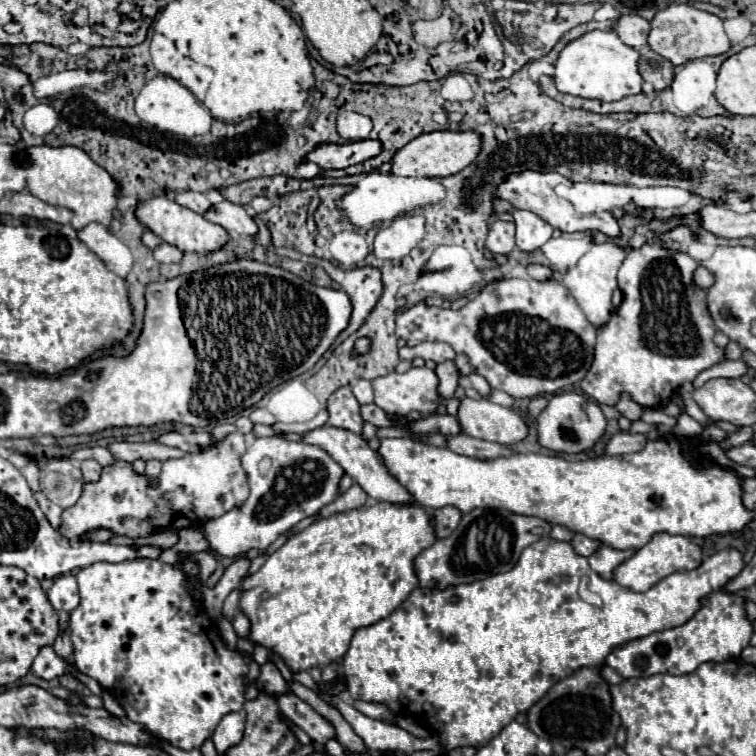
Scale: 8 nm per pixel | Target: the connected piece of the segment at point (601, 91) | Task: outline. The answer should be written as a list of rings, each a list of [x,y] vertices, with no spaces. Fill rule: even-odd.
[[[595,30],[589,32],[563,48],[559,60],[555,62],[555,84],[557,90],[571,96],[593,98],[601,102],[619,102],[627,96],[641,94],[643,78],[637,70],[639,52],[623,44],[617,32]]]

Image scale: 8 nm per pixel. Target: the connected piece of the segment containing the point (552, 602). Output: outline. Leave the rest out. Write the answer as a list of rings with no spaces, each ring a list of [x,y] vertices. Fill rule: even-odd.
[[[543,538],[527,546],[519,564],[505,574],[447,590],[415,588],[389,618],[355,632],[341,660],[341,672],[355,700],[379,702],[389,706],[393,714],[401,712],[403,716],[411,716],[437,736],[441,748],[481,748],[491,742],[515,714],[527,712],[535,700],[543,698],[555,682],[571,676],[579,668],[601,666],[615,646],[689,622],[703,606],[701,600],[723,590],[741,570],[743,556],[737,550],[721,550],[709,556],[699,568],[675,572],[657,582],[651,590],[639,594],[613,580],[601,578],[589,568],[587,558],[573,552],[569,542]],[[583,576],[589,578],[589,588],[601,596],[601,608],[581,600],[577,590]]]

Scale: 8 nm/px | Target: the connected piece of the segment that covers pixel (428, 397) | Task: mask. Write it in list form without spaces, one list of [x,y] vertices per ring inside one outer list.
[[[423,366],[423,368],[411,368],[409,372],[391,372],[387,376],[381,376],[381,378],[375,378],[373,380],[373,390],[375,390],[375,404],[381,406],[387,416],[401,416],[405,418],[409,412],[419,412],[423,418],[429,418],[437,412],[437,408],[441,406],[443,398],[437,390],[437,374],[435,370]]]

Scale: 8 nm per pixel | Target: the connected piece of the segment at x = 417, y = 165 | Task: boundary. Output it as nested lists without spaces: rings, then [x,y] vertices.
[[[429,132],[421,134],[403,146],[391,160],[391,172],[395,176],[421,176],[421,178],[447,178],[467,168],[479,154],[481,140],[475,132]]]

